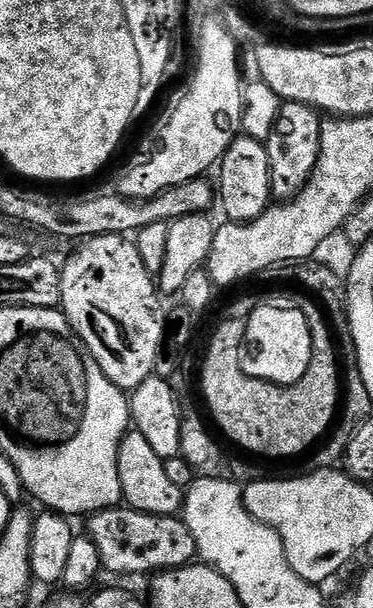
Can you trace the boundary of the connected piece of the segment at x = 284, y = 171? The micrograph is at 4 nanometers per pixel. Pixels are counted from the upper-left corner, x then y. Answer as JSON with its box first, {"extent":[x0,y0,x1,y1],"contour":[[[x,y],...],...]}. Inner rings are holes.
{"extent":[264,102,322,201],"contour":[[[285,102],[280,105],[270,136],[264,140],[269,159],[269,191],[278,201],[292,200],[309,181],[321,153],[322,123],[322,117],[305,104]]]}

